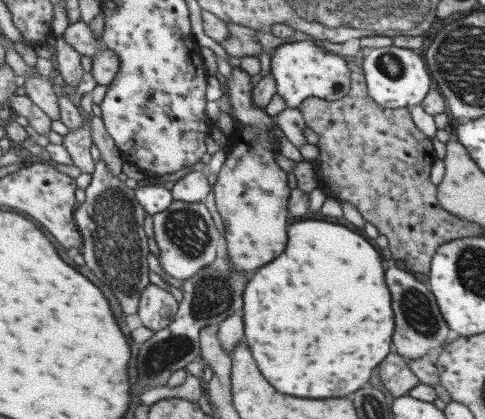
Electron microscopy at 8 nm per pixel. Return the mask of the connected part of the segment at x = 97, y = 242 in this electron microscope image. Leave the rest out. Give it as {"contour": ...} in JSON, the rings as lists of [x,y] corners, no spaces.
{"contour":[[[102,159],[94,162],[94,171],[90,174],[91,179],[84,189],[85,199],[77,203],[74,209],[74,223],[78,228],[83,242],[81,242],[81,256],[85,260],[85,266],[99,278],[101,288],[111,290],[111,292],[129,292],[129,296],[107,296],[113,304],[119,304],[119,314],[136,314],[138,309],[138,299],[140,293],[146,288],[148,282],[147,254],[147,236],[143,232],[143,217],[145,211],[137,202],[134,190],[128,188],[118,177],[113,176],[107,169]]]}

